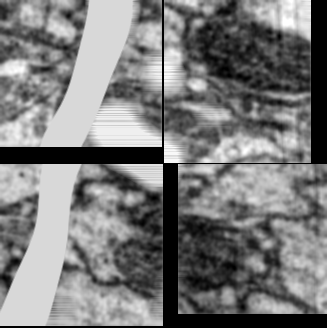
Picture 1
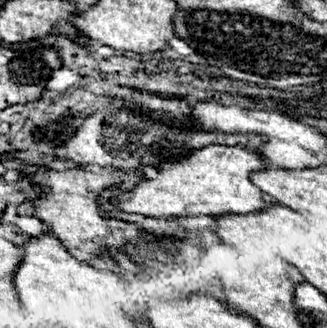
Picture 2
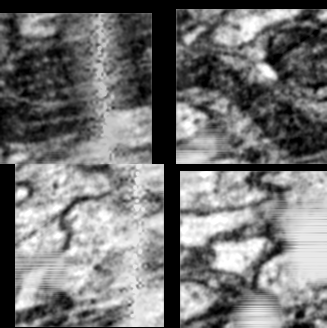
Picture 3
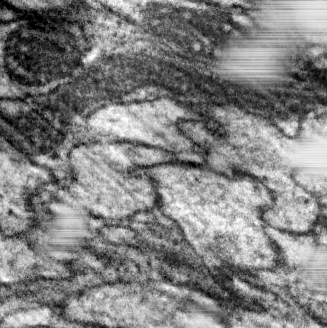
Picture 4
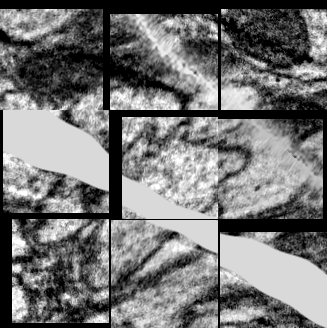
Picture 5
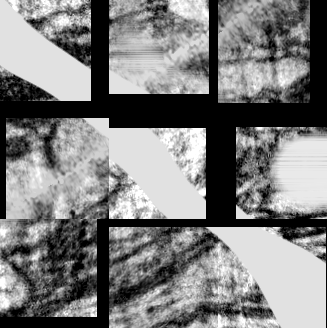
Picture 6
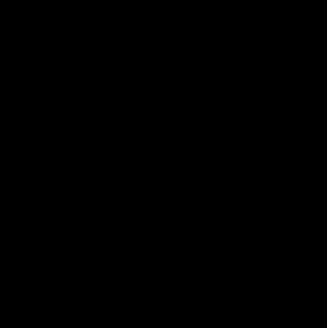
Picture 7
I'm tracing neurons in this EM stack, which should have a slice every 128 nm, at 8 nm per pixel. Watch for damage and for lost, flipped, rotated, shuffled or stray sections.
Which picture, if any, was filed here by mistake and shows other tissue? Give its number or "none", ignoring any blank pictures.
none

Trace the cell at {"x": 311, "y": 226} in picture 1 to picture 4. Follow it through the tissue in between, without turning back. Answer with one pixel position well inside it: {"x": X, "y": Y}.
{"x": 220, "y": 216}

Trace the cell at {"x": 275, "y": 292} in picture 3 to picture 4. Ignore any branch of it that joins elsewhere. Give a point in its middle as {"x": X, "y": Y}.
{"x": 2, "y": 260}

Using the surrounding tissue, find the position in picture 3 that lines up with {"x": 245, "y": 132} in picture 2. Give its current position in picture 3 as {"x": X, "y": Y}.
{"x": 84, "y": 158}

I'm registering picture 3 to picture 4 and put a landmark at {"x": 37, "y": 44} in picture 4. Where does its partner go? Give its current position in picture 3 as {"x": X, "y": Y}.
{"x": 300, "y": 43}

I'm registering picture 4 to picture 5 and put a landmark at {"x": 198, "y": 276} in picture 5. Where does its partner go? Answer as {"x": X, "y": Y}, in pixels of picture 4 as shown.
{"x": 132, "y": 254}

